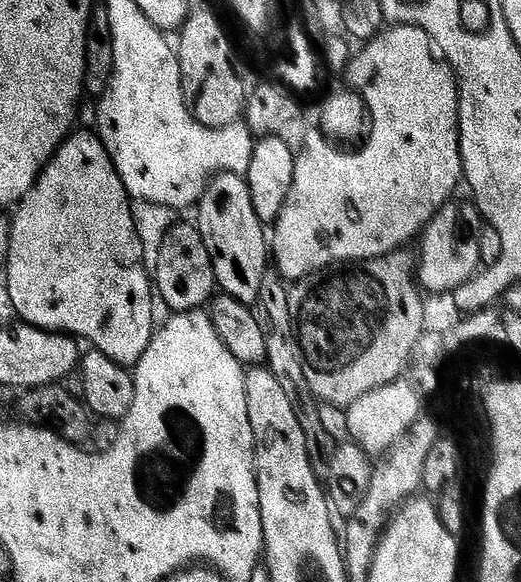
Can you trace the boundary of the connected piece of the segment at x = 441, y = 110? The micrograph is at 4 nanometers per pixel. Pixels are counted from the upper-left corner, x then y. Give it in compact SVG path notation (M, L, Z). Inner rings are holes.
M413 26L388 27L386 30L366 41L363 48L352 55L345 69L347 75L346 83L357 87L363 96L363 101L369 106L370 112L375 120L375 136L371 136L371 148L362 152L359 156L344 155L338 146L332 141L326 140L318 130L311 133L303 140L303 145L298 145L295 157L295 169L293 170L293 186L289 190L289 198L281 210L279 219L273 225L275 240L273 236L273 264L280 276L287 282L298 282L314 272L321 272L325 268L342 265L344 262L362 262L364 260L375 260L378 256L387 256L390 252L402 249L406 240L411 240L420 235L423 229L431 223L431 219L439 213L452 199L455 187L464 179L463 159L459 149L459 86L455 79L451 65L444 62L437 55L437 49L429 34L425 30Z

